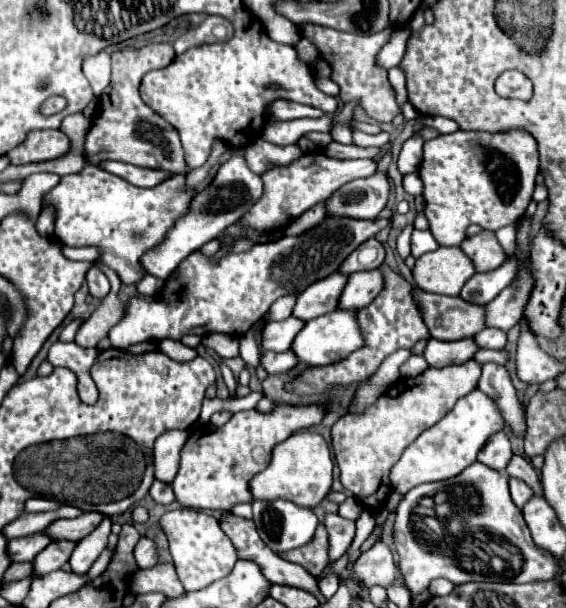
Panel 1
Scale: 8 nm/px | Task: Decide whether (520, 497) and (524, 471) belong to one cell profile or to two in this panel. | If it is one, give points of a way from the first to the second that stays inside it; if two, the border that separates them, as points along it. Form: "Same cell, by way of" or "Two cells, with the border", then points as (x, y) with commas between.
Two cells, with the border (510, 478), (519, 478), (521, 479), (521, 481), (524, 481), (527, 485), (529, 485), (529, 487), (531, 487), (534, 496)

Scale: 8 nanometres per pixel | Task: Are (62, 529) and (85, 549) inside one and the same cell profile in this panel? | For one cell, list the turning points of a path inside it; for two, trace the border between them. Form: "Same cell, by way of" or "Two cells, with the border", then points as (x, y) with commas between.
Two cells, with the border (76, 544), (81, 539), (83, 539), (83, 537), (90, 535), (91, 531), (94, 531), (95, 527), (99, 526), (99, 523), (103, 520), (104, 516)

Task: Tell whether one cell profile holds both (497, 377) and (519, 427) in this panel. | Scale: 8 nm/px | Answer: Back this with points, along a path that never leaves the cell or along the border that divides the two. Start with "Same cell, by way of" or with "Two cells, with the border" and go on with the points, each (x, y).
Same cell, by way of (508, 402)

